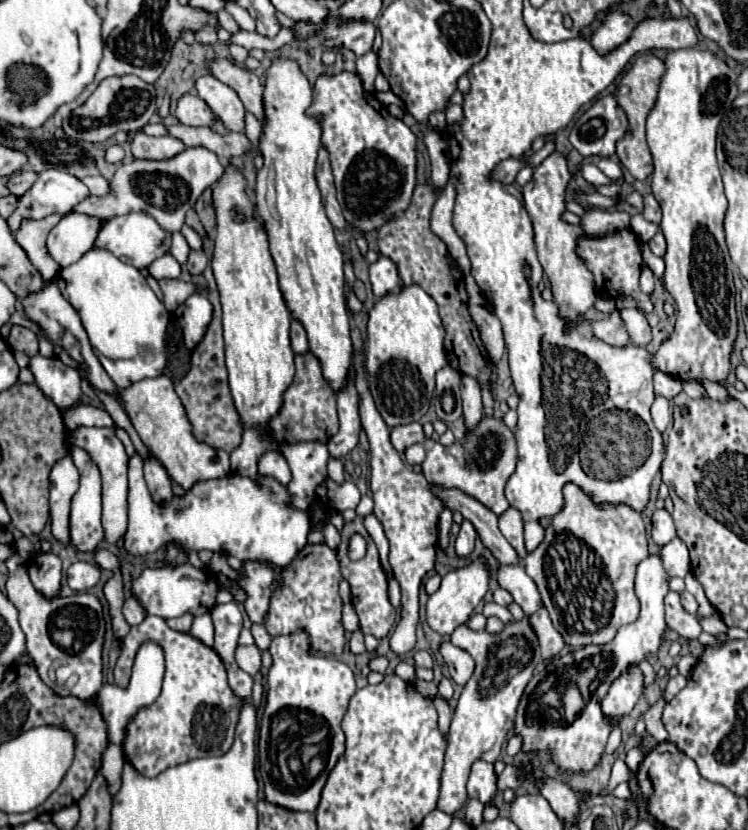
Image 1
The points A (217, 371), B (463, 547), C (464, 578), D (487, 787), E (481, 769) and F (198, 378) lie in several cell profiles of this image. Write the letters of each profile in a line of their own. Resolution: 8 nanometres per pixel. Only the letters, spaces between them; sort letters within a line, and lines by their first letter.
A F
B
C
D E

